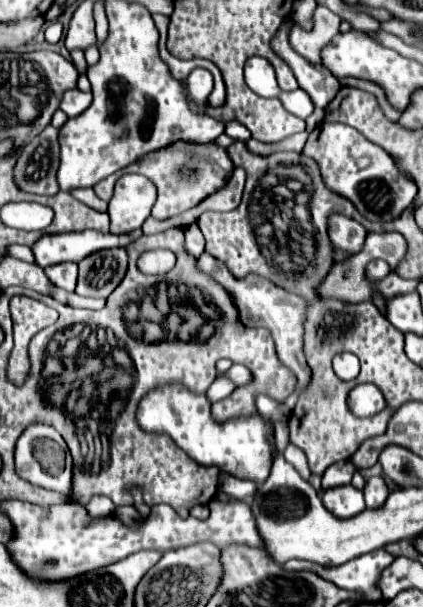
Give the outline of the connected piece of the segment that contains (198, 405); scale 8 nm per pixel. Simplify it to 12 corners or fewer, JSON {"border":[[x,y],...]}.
{"border":[[168,385],[140,401],[144,431],[258,485],[272,425],[212,419],[206,395]]}

